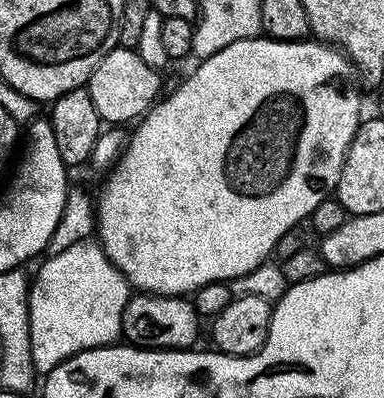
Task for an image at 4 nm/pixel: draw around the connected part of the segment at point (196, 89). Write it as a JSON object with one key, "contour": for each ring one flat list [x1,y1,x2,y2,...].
{"contour":[[264,36,248,38,227,44,223,52,215,52,215,56,200,59,196,65,193,75,174,94,166,93,132,127,133,135,128,135,121,157,116,166,108,171,109,179,106,180,101,195,96,195,95,198,95,230,98,235,101,233,99,241,105,254,127,279,130,287,150,294,189,296,201,286,212,282,228,283,230,279,242,277,264,263,270,257,268,254,276,248,277,241,292,226,297,226,304,218,306,221,312,216,315,208,319,208,319,204,323,204,323,200,336,191,349,145,363,121,361,94,357,91,359,78,352,62,340,50,320,40,275,42]]}

